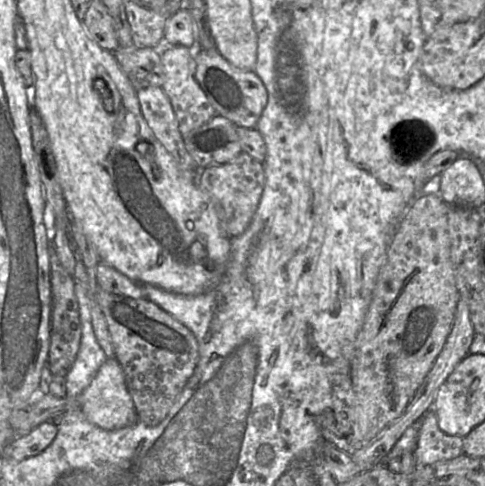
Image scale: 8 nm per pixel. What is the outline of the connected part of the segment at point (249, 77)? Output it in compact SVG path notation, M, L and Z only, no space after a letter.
M215 48L200 49L195 51L195 79L205 92L208 100L215 109L216 114L221 115L243 128L255 128L268 101L268 92L260 77L254 69L242 70L229 63Z

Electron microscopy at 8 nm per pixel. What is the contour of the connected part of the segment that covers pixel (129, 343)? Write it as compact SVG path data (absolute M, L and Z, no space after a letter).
M98 285L97 296L111 336L116 359L123 368L138 420L147 426L156 426L167 416L194 373L199 358L197 340L186 326L146 298L134 299L110 293L104 291Z

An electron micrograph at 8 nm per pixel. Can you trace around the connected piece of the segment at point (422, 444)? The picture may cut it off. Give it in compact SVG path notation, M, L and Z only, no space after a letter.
M429 410L420 422L418 443L413 451L415 467L417 469L465 455L463 446L463 438L444 433L438 426L436 413Z

